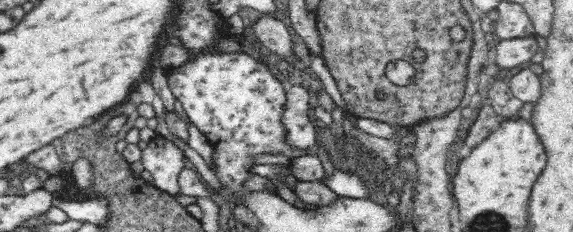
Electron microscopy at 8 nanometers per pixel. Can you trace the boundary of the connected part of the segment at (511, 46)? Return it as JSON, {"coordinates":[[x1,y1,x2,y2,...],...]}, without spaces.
{"coordinates":[[535,33,513,38,507,40,501,40,496,45,495,63,499,65,501,69,511,69,517,67,517,65,523,65,531,60,533,55,537,55,541,49,537,44,537,36]]}

